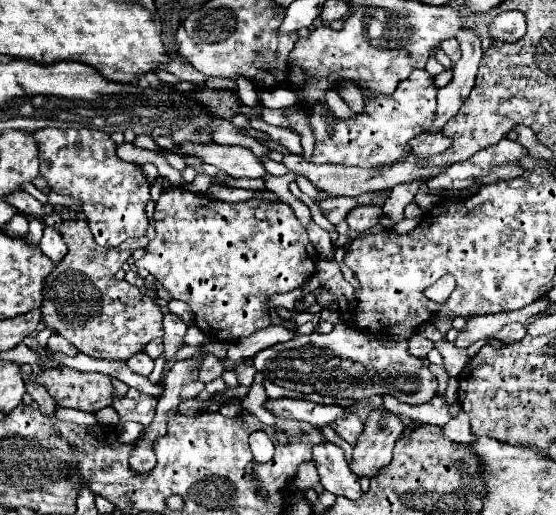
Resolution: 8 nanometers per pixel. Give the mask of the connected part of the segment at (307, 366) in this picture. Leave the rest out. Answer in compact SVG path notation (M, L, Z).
M341 324L335 326L335 330L339 330L335 332L335 352L317 348L317 342L303 342L301 346L297 346L297 350L289 344L275 344L261 350L253 358L253 364L259 372L265 370L265 380L277 380L275 384L303 394L317 392L321 396L331 396L339 400L365 400L373 394L391 394L411 406L419 406L435 396L437 380L423 360L409 354L409 338L383 338L379 334L369 334L353 328L349 328L345 336L345 332L341 332L343 328L345 326Z

